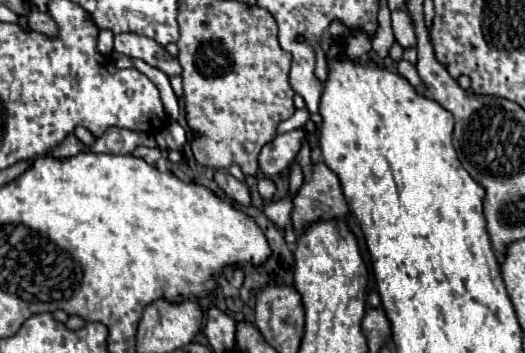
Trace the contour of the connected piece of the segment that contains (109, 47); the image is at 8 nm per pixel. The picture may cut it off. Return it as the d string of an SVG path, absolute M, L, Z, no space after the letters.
M101 30L97 38L97 51L100 54L109 54L113 51L113 33L111 30Z

